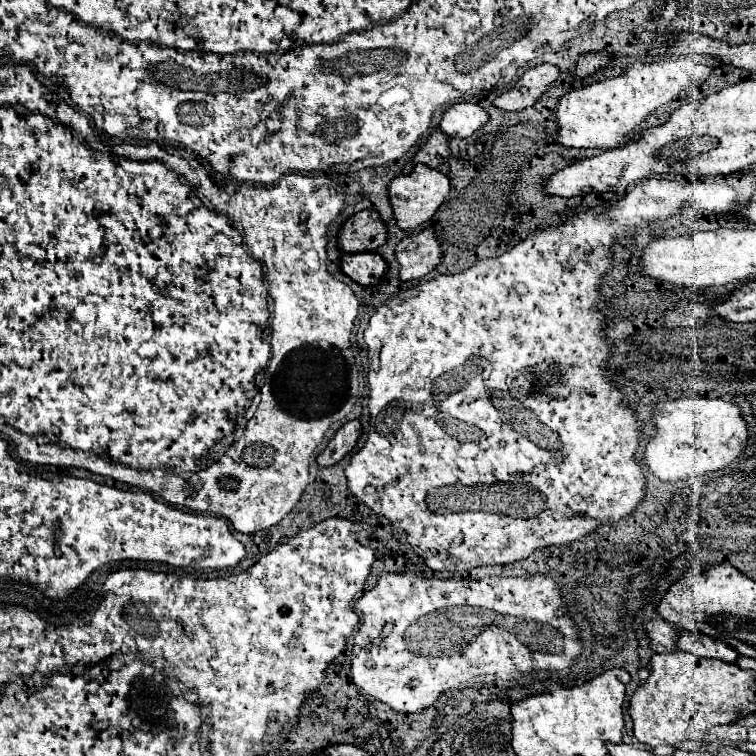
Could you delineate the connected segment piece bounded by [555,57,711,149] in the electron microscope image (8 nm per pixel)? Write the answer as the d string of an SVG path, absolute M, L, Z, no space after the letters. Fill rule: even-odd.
M669 57L669 59L655 61L655 63L633 63L619 77L611 77L611 79L597 81L583 89L569 91L559 99L559 105L555 109L555 121L557 121L555 143L559 143L561 147L567 147L567 149L571 149L571 147L573 149L597 149L597 147L611 149L611 147L623 145L633 139L641 121L647 115L651 115L655 109L659 109L667 103L675 103L681 89L685 89L689 83L705 81L709 75L711 75L711 69L701 63L695 63L693 57Z

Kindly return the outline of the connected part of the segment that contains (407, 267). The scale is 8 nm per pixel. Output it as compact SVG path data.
M423 229L415 235L405 237L397 249L395 259L399 261L399 279L411 281L431 273L441 261L441 247L431 229Z

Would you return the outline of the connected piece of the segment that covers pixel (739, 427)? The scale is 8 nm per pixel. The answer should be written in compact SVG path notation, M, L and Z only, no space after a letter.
M681 397L675 401L657 403L653 409L653 433L641 441L641 455L643 465L663 481L677 481L677 479L689 479L695 477L695 471L699 467L707 467L707 471L719 471L725 465L731 465L739 459L739 455L747 447L749 431L747 423L741 419L741 411L733 401L723 399L703 399L703 397Z

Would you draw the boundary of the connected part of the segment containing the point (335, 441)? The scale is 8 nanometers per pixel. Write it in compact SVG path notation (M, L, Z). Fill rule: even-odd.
M347 421L327 443L327 449L317 455L317 465L319 467L329 467L329 465L335 465L339 463L357 443L361 435L361 423L359 421Z

